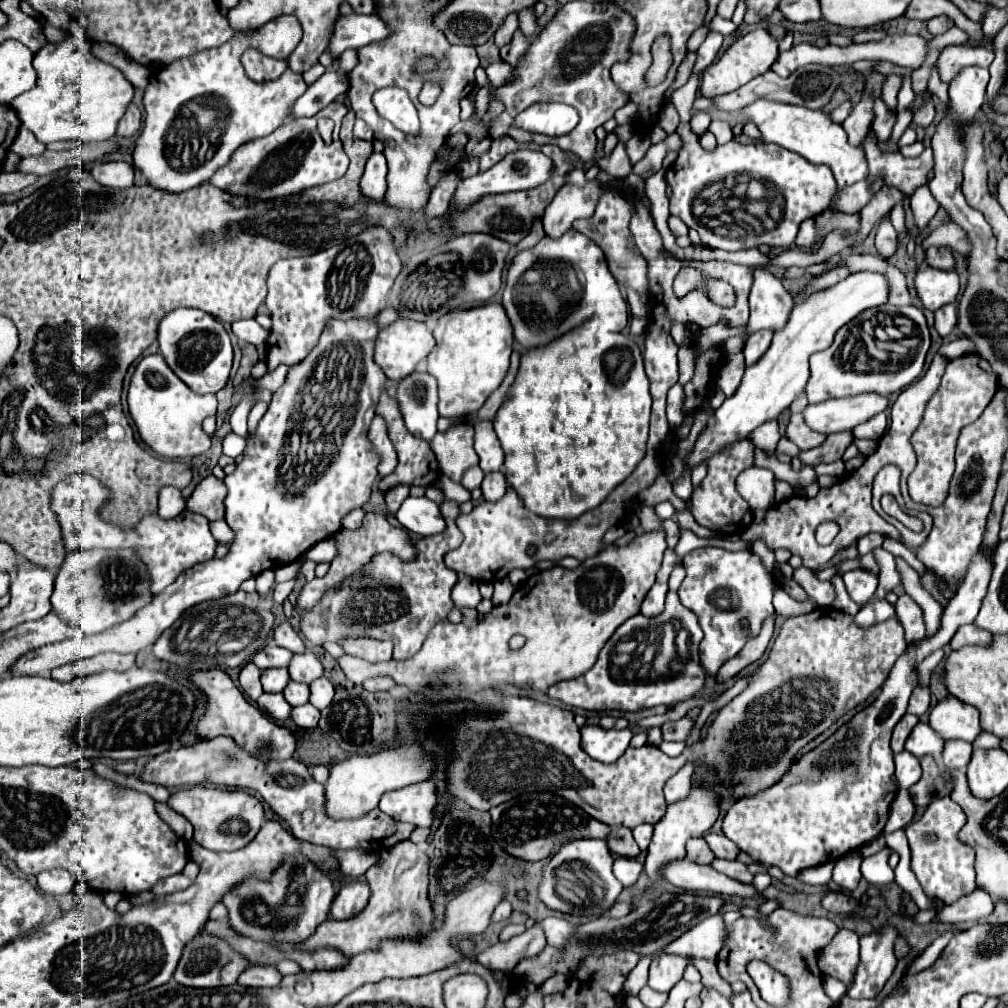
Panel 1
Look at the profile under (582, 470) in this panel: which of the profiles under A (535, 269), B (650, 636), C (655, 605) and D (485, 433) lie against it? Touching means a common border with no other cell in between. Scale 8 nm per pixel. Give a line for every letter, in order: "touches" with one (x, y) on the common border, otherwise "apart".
A: touches (575, 328)
B: apart
C: apart
D: touches (500, 444)

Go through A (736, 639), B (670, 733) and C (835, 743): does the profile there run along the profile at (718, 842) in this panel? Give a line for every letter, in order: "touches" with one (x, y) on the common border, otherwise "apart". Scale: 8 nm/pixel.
A: apart
B: apart
C: touches (732, 841)

